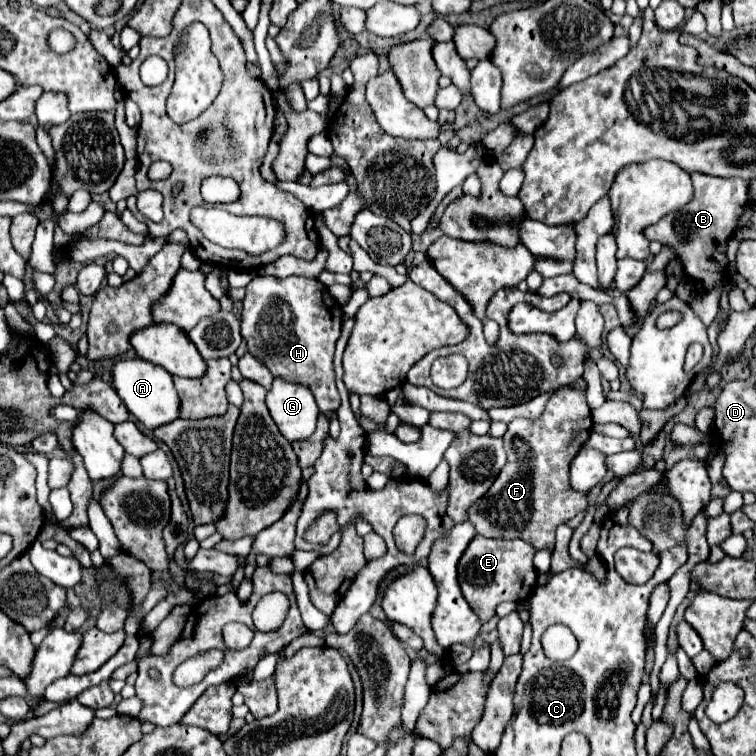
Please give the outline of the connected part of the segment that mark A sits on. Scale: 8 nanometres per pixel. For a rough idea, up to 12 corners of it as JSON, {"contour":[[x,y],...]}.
{"contour":[[137,356],[111,366],[127,410],[153,430],[179,418],[165,368]]}

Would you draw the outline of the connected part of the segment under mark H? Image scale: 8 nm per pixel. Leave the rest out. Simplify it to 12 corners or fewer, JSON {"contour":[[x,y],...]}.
{"contour":[[301,276],[247,284],[241,336],[273,376],[339,408],[343,312]]}

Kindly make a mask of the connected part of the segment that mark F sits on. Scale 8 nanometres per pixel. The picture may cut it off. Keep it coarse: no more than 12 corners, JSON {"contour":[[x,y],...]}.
{"contour":[[585,390],[515,418],[507,464],[467,520],[555,546],[587,508],[569,466],[593,428]]}

